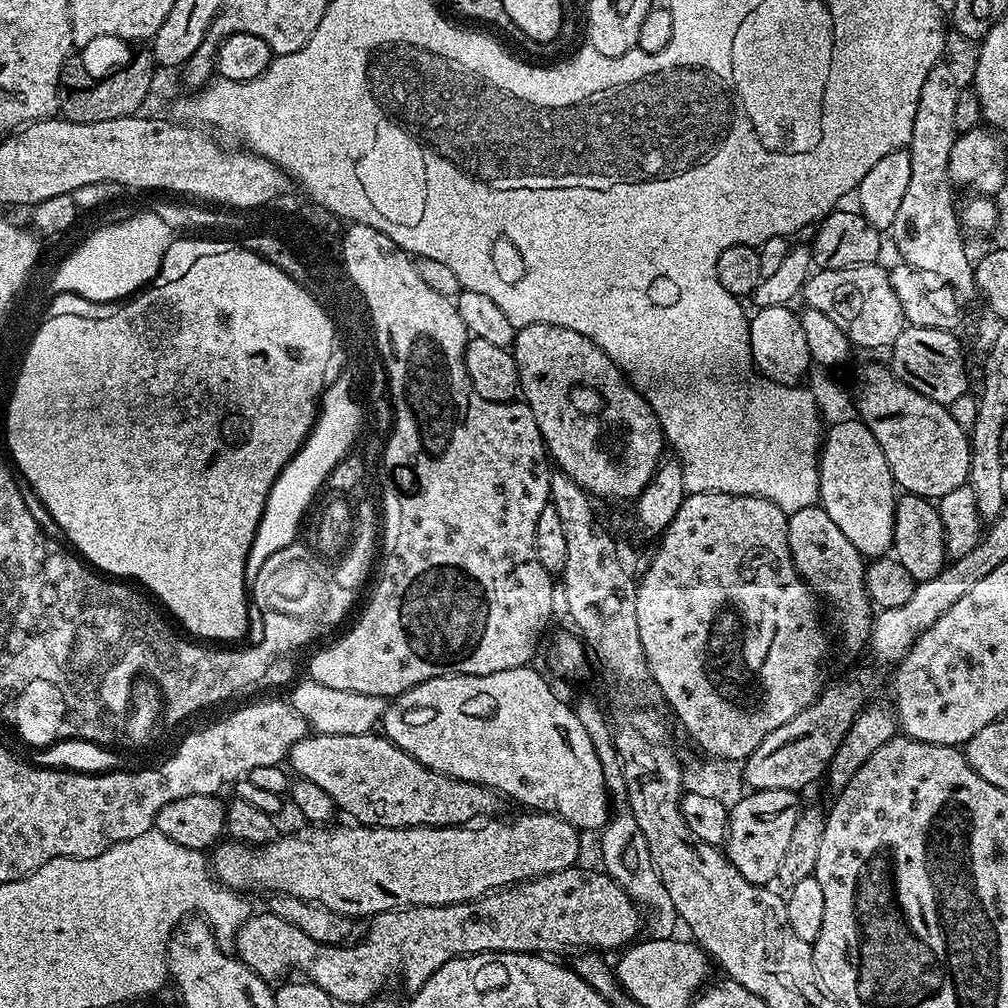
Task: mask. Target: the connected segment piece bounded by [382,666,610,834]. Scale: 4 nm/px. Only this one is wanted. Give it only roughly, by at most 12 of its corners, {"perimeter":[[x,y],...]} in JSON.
{"perimeter":[[535,667],[385,707],[422,766],[581,833],[610,819],[590,734]]}

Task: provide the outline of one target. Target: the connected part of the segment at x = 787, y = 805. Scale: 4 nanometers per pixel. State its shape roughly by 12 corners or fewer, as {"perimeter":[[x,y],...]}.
{"perimeter":[[790,790],[747,793],[722,851],[771,885],[802,811]]}

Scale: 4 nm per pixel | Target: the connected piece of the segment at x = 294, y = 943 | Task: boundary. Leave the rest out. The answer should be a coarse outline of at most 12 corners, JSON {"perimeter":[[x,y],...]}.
{"perimeter":[[573,866],[476,900],[380,912],[314,942],[261,910],[234,955],[337,1005],[475,952],[631,945],[642,912]]}

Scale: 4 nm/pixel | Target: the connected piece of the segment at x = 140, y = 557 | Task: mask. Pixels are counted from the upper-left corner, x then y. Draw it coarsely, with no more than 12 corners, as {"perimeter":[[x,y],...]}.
{"perimeter":[[251,247],[48,324],[10,459],[209,638],[334,320]]}

